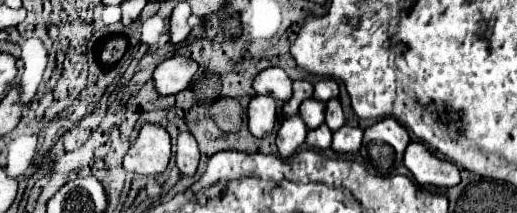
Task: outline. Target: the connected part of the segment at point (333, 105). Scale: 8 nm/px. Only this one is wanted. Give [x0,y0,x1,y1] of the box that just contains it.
[325,100,345,130]

